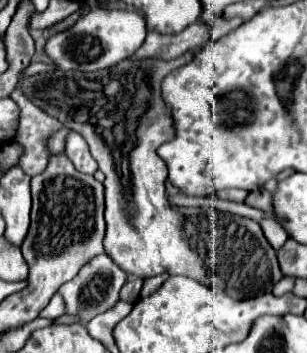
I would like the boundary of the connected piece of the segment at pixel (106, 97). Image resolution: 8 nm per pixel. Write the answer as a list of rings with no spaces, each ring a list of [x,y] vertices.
[[[184,53],[176,59],[124,59],[116,67],[108,67],[104,71],[52,71],[40,73],[34,77],[24,77],[20,87],[26,97],[44,109],[48,115],[60,119],[60,123],[68,129],[80,133],[92,157],[98,163],[98,169],[106,175],[104,189],[106,189],[106,235],[104,235],[104,249],[106,255],[116,261],[128,275],[136,277],[154,277],[160,273],[168,275],[184,275],[198,279],[208,287],[218,287],[228,293],[232,299],[248,299],[262,293],[270,293],[272,285],[278,281],[274,277],[278,267],[276,251],[266,241],[262,227],[246,217],[220,213],[212,209],[192,209],[192,211],[172,211],[166,193],[166,167],[164,161],[158,157],[156,149],[172,139],[176,133],[174,119],[170,115],[168,105],[162,97],[162,79],[170,75],[174,69],[192,61],[192,53]]]

